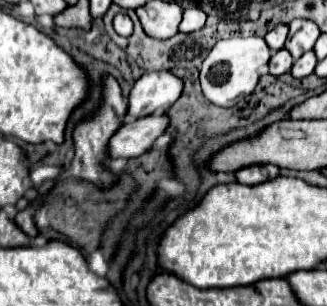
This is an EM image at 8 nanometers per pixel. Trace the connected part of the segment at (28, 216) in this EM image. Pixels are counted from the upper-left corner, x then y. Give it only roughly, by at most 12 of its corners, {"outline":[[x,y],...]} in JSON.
{"outline":[[34,207],[20,211],[16,223],[30,237],[38,235]]}

